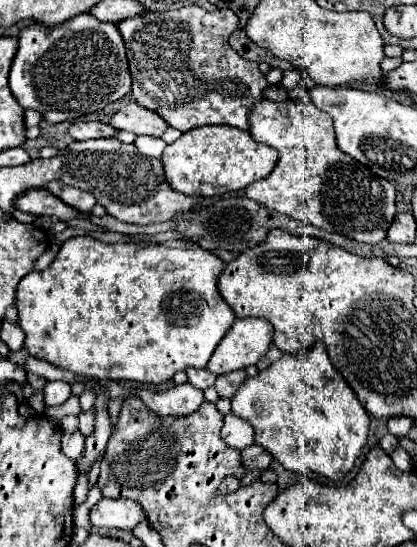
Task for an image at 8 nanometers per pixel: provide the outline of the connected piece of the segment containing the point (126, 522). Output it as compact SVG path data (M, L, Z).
M103 498L91 510L91 524L97 528L133 530L141 520L145 520L143 508L127 498Z

